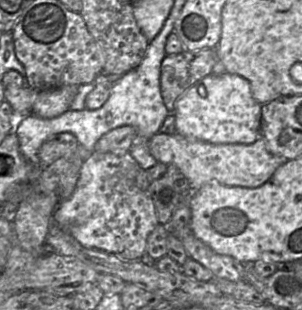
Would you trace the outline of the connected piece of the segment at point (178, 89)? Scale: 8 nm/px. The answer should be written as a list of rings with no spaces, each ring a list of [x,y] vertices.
[[[216,48],[195,52],[183,51],[177,55],[165,56],[160,67],[160,91],[168,112],[173,113],[177,99],[195,83],[206,76],[218,76],[224,73],[226,73],[225,67],[217,55]]]

